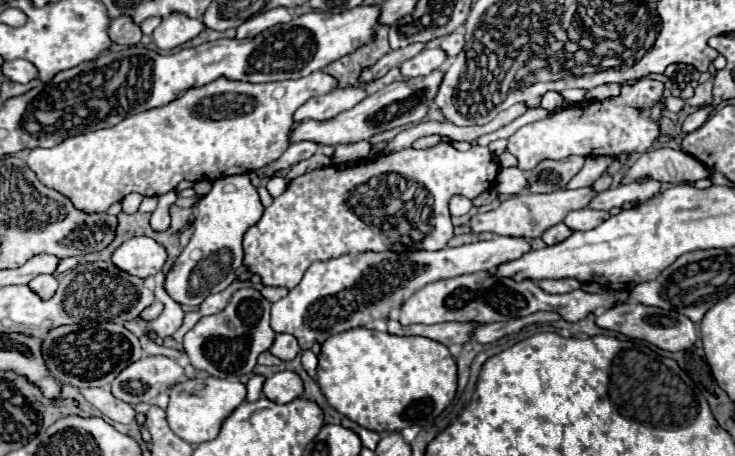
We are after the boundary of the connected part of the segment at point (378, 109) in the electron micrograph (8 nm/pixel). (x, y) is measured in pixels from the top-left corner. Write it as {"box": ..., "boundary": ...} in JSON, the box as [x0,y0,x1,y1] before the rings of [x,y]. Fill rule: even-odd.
{"box":[290,69,442,145],"boundary":[[[436,69],[426,77],[414,77],[414,79],[404,79],[398,83],[390,83],[386,85],[382,91],[368,95],[362,103],[358,103],[358,107],[352,107],[350,111],[342,111],[340,115],[326,119],[326,121],[302,121],[296,125],[296,129],[292,131],[290,139],[292,141],[302,141],[302,139],[310,139],[322,145],[340,145],[340,143],[358,143],[362,139],[370,139],[376,133],[394,129],[394,127],[402,127],[402,125],[412,125],[412,123],[420,123],[430,105],[434,105],[434,97],[438,93],[438,87],[442,83],[442,71]]]}

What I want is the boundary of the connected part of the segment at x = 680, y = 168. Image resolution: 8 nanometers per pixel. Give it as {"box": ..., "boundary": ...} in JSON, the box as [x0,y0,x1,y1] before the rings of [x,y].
{"box":[620,147,710,185],"boundary":[[[660,147],[656,151],[646,151],[620,179],[620,185],[630,181],[650,177],[660,183],[694,183],[706,179],[710,173],[702,163],[684,151],[674,151],[670,147]]]}

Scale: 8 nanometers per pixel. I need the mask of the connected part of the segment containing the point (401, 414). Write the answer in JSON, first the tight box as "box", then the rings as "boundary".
{"box":[316,327,456,433],"boundary":[[[354,327],[330,335],[322,343],[322,351],[318,355],[316,381],[330,407],[334,407],[340,415],[348,417],[360,427],[376,433],[402,431],[408,425],[424,427],[426,423],[432,423],[450,405],[456,393],[456,363],[446,345],[428,337],[398,337],[386,331],[382,333],[374,329]]]}

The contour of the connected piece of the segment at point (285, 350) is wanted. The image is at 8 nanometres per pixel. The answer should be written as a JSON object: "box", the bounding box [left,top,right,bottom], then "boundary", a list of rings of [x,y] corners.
{"box":[270,333,300,361],"boundary":[[[276,333],[274,343],[270,347],[270,353],[276,355],[278,359],[282,359],[282,361],[292,361],[300,353],[300,347],[298,347],[298,341],[296,341],[294,335]]]}

